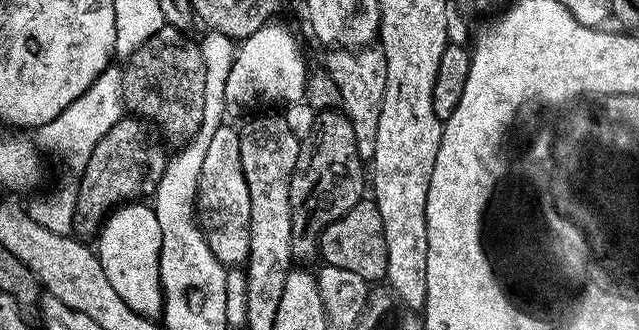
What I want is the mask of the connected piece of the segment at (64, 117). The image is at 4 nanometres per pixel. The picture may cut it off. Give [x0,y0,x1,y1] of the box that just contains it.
[33,65,125,175]

